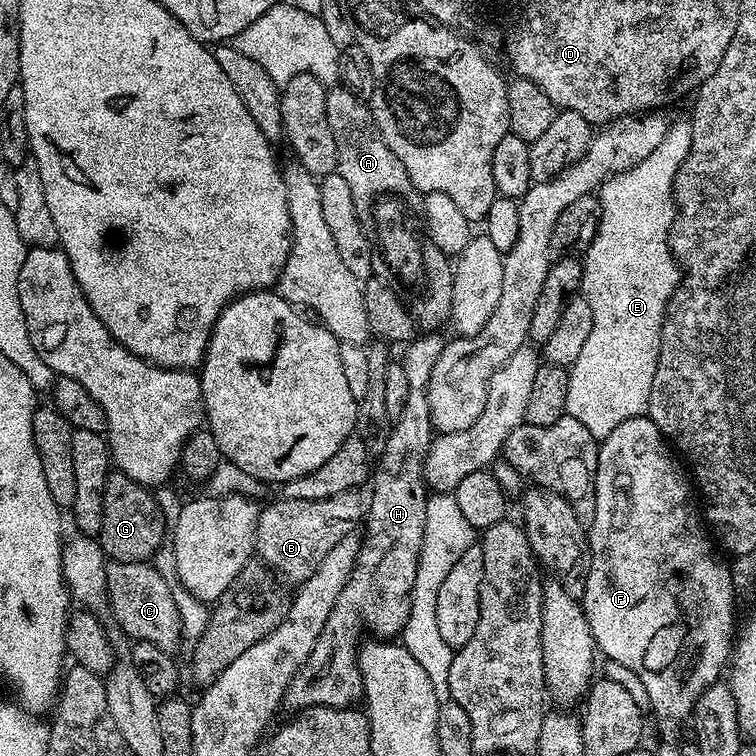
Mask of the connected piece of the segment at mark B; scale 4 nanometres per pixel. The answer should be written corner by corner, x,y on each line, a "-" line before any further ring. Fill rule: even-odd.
359,491
334,494
334,498
322,498
314,502
277,498
273,504
265,503
256,520
254,552
281,581
293,580
293,585
304,583
316,567
330,554
336,543
349,535
352,520
365,515
365,501
360,501

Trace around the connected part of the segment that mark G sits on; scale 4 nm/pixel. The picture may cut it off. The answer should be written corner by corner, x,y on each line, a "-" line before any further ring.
119,470
109,471
104,491
102,530
98,537
104,555
109,561
143,564
151,561
156,553
165,547
164,511
160,509
159,499
148,492
151,491
145,485
134,482
126,473

